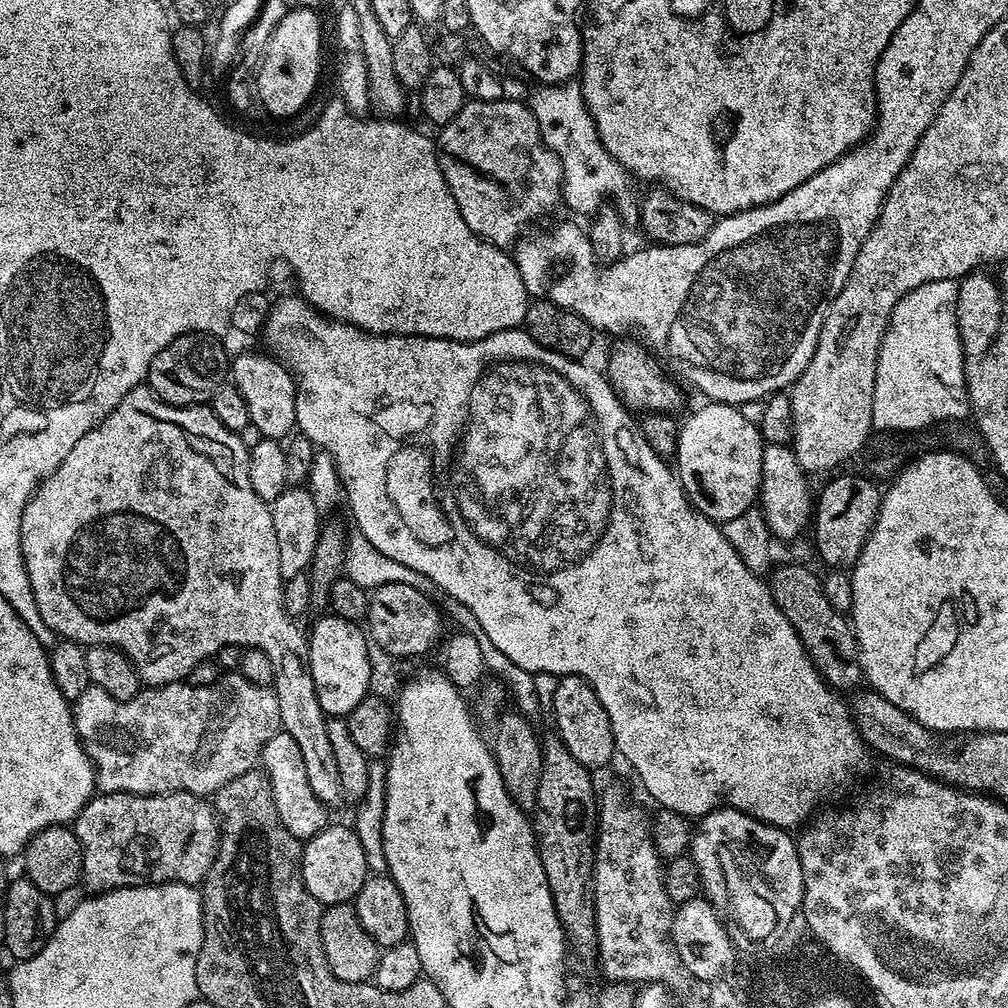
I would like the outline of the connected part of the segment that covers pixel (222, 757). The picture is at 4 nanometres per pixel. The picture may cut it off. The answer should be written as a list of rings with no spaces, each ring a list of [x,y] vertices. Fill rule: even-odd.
[[[228,670],[221,675],[219,680],[210,686],[190,686],[187,682],[175,684],[162,684],[141,690],[134,698],[129,700],[115,700],[106,694],[106,690],[89,686],[84,693],[74,702],[72,713],[76,723],[76,733],[86,750],[86,754],[92,760],[92,766],[96,770],[96,787],[101,793],[106,792],[137,792],[139,796],[155,796],[161,792],[193,792],[195,796],[207,797],[215,794],[226,782],[238,778],[242,774],[253,771],[260,759],[260,752],[266,746],[266,742],[275,732],[281,731],[280,715],[278,714],[278,698],[271,687],[261,686],[250,682],[239,671]]]

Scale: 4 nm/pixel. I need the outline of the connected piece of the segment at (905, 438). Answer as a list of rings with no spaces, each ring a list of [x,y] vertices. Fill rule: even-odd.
[[[949,420],[946,427],[933,426],[925,428],[919,432],[889,432],[887,434],[873,435],[864,444],[858,453],[858,461],[865,473],[869,477],[877,478],[876,476],[891,477],[893,473],[904,467],[905,464],[916,459],[917,456],[926,452],[939,452],[947,449],[949,452],[957,452],[959,456],[964,456],[971,464],[984,466],[984,463],[989,463],[988,447],[982,438],[982,434],[971,423],[964,420]]]

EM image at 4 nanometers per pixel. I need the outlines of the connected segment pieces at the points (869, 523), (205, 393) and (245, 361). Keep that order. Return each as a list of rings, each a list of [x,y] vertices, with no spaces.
[[[833,475],[828,485],[821,490],[814,504],[814,528],[816,524],[816,552],[832,570],[848,570],[862,554],[868,535],[876,524],[882,499],[881,489],[876,489],[867,475]]]
[[[189,334],[174,338],[166,350],[162,350],[150,362],[147,387],[160,399],[178,408],[207,405],[226,380],[226,364],[220,361],[220,352],[213,341],[204,334]]]
[[[244,352],[230,360],[230,384],[242,394],[246,410],[250,410],[249,425],[260,431],[261,437],[283,441],[296,428],[296,389],[298,381],[281,361],[271,354]]]

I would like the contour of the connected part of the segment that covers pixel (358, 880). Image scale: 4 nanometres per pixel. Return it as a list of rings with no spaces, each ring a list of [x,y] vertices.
[[[329,823],[314,838],[310,838],[303,845],[304,853],[300,859],[300,873],[302,882],[310,894],[314,894],[321,906],[329,904],[346,904],[355,901],[356,895],[362,890],[362,886],[370,876],[366,862],[366,854],[363,853],[362,844],[358,834],[347,823]]]

